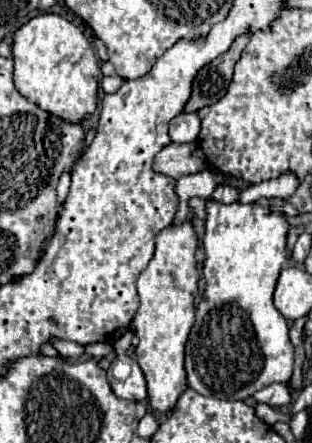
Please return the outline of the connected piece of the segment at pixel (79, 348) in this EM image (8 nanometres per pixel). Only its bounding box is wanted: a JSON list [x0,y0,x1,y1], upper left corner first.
[52,340,84,360]

